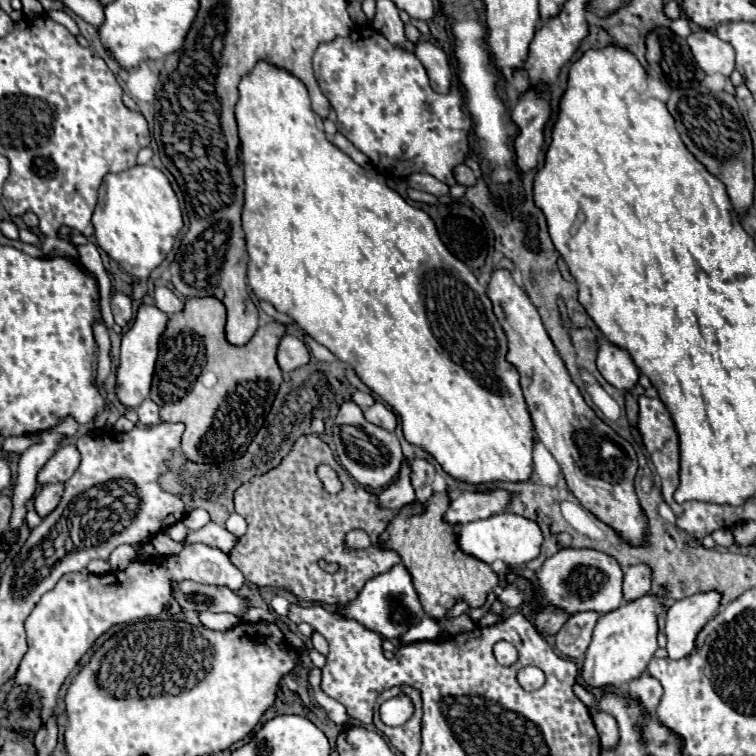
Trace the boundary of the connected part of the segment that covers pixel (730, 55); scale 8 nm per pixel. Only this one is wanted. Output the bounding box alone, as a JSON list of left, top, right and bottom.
[688,29,734,75]

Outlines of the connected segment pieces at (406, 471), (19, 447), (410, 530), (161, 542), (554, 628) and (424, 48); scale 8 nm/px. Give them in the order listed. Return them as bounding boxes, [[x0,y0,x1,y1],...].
[[380,459,416,511],[2,435,40,455],[380,491,498,619],[152,533,188,555],[536,605,568,633],[414,41,450,93]]

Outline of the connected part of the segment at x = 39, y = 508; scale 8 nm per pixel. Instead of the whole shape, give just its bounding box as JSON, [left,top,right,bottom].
[34,483,64,517]

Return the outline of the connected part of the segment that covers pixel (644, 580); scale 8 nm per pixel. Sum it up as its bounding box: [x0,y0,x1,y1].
[624,563,652,599]

